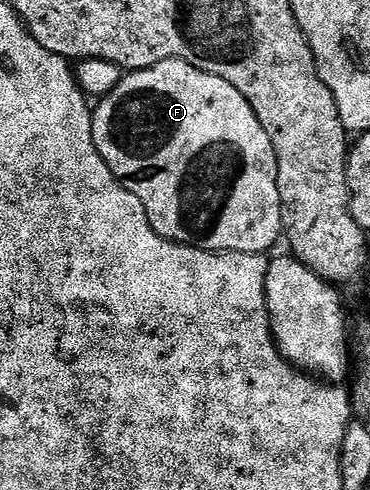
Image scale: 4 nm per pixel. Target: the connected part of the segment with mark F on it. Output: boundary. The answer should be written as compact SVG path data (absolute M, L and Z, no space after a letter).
M167 60L121 75L118 86L99 97L97 104L92 114L94 146L114 178L142 202L157 234L207 252L271 253L284 226L278 198L278 162L270 134L262 130L250 102L230 82L206 74L185 60Z

